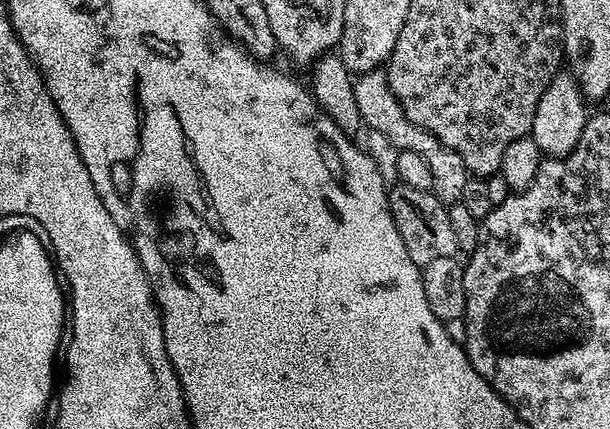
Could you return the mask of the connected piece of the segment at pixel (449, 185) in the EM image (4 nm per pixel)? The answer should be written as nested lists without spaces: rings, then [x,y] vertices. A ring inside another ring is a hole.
[[[377,70],[375,72],[359,73],[354,80],[354,102],[358,102],[358,114],[365,129],[373,128],[378,135],[385,136],[393,144],[393,149],[401,152],[413,152],[414,154],[419,154],[422,158],[426,158],[426,166],[430,166],[430,174],[432,175],[432,187],[430,190],[445,206],[460,203],[460,195],[470,178],[467,166],[462,162],[462,158],[458,158],[458,154],[454,150],[450,150],[445,144],[438,142],[422,126],[418,126],[414,122],[410,122],[410,118],[406,118],[406,114],[402,110],[398,98],[394,98],[394,94],[390,90],[387,71]]]

